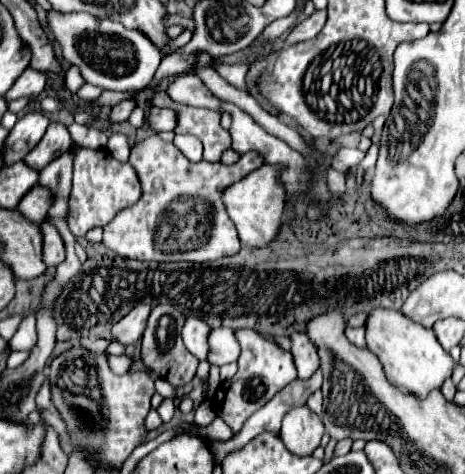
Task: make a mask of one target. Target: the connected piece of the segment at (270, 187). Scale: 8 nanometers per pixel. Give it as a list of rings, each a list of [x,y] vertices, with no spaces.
[[[265,164],[259,170],[251,172],[243,180],[231,184],[225,194],[223,202],[227,204],[229,218],[235,222],[239,240],[245,246],[267,246],[277,240],[279,230],[283,226],[283,208],[285,208],[285,184],[281,182],[281,166],[279,164]]]

